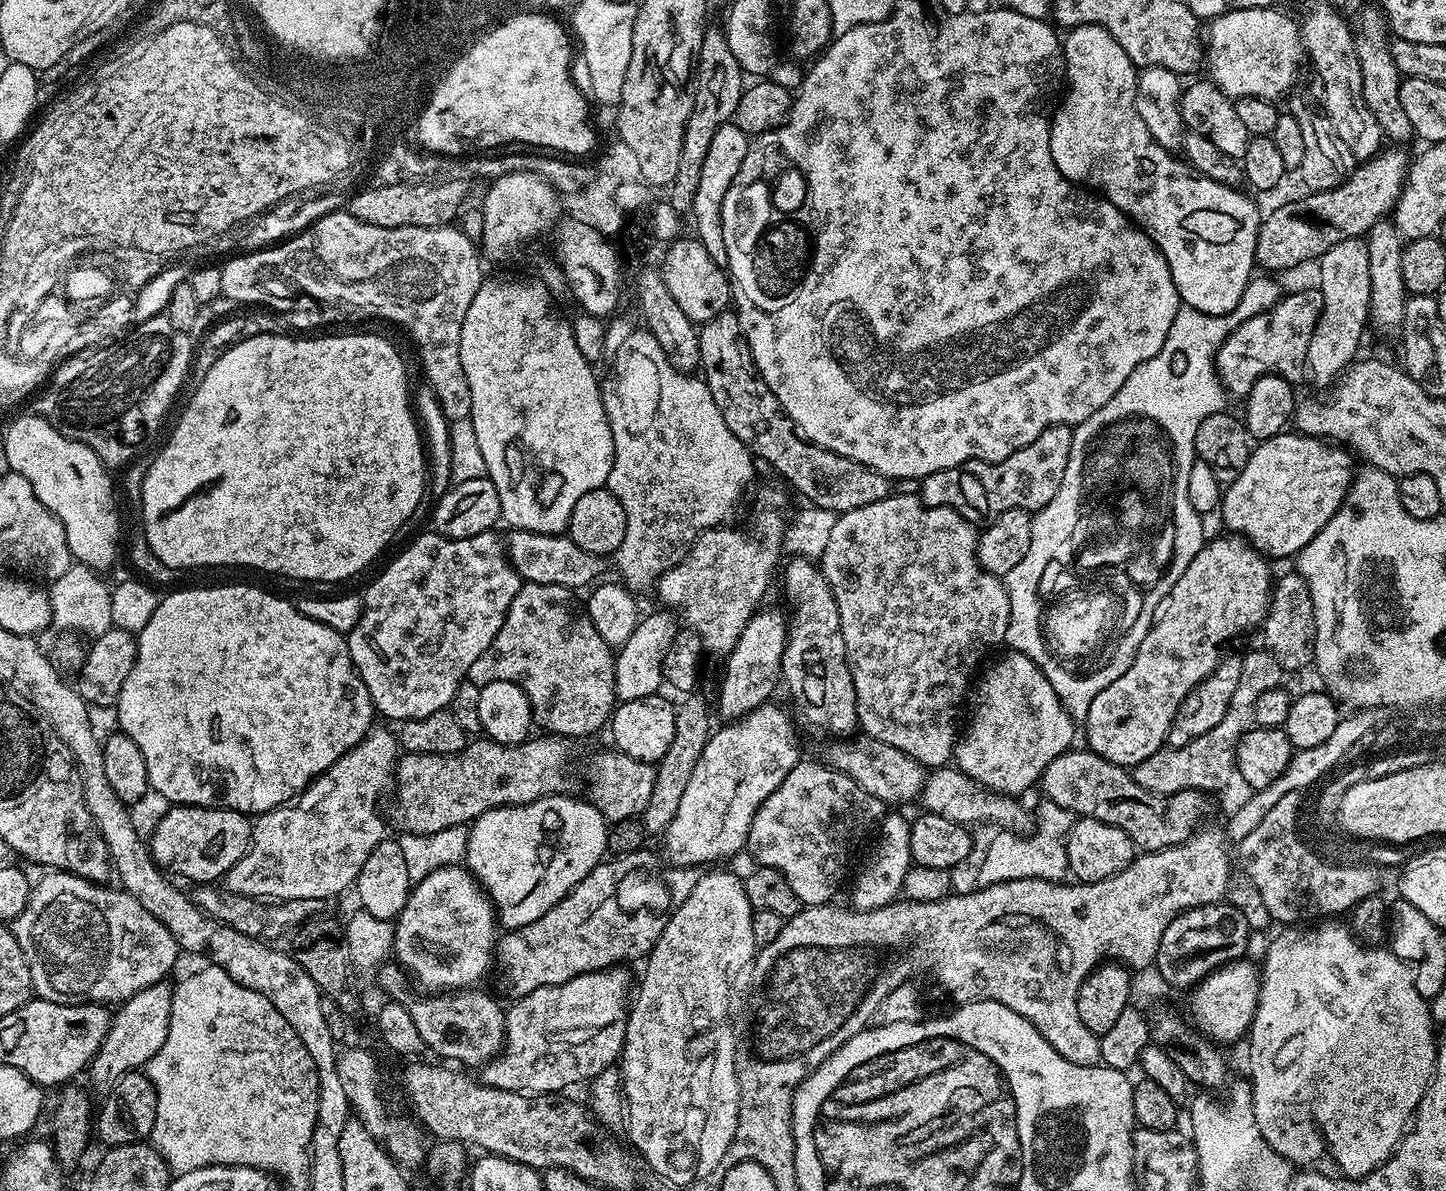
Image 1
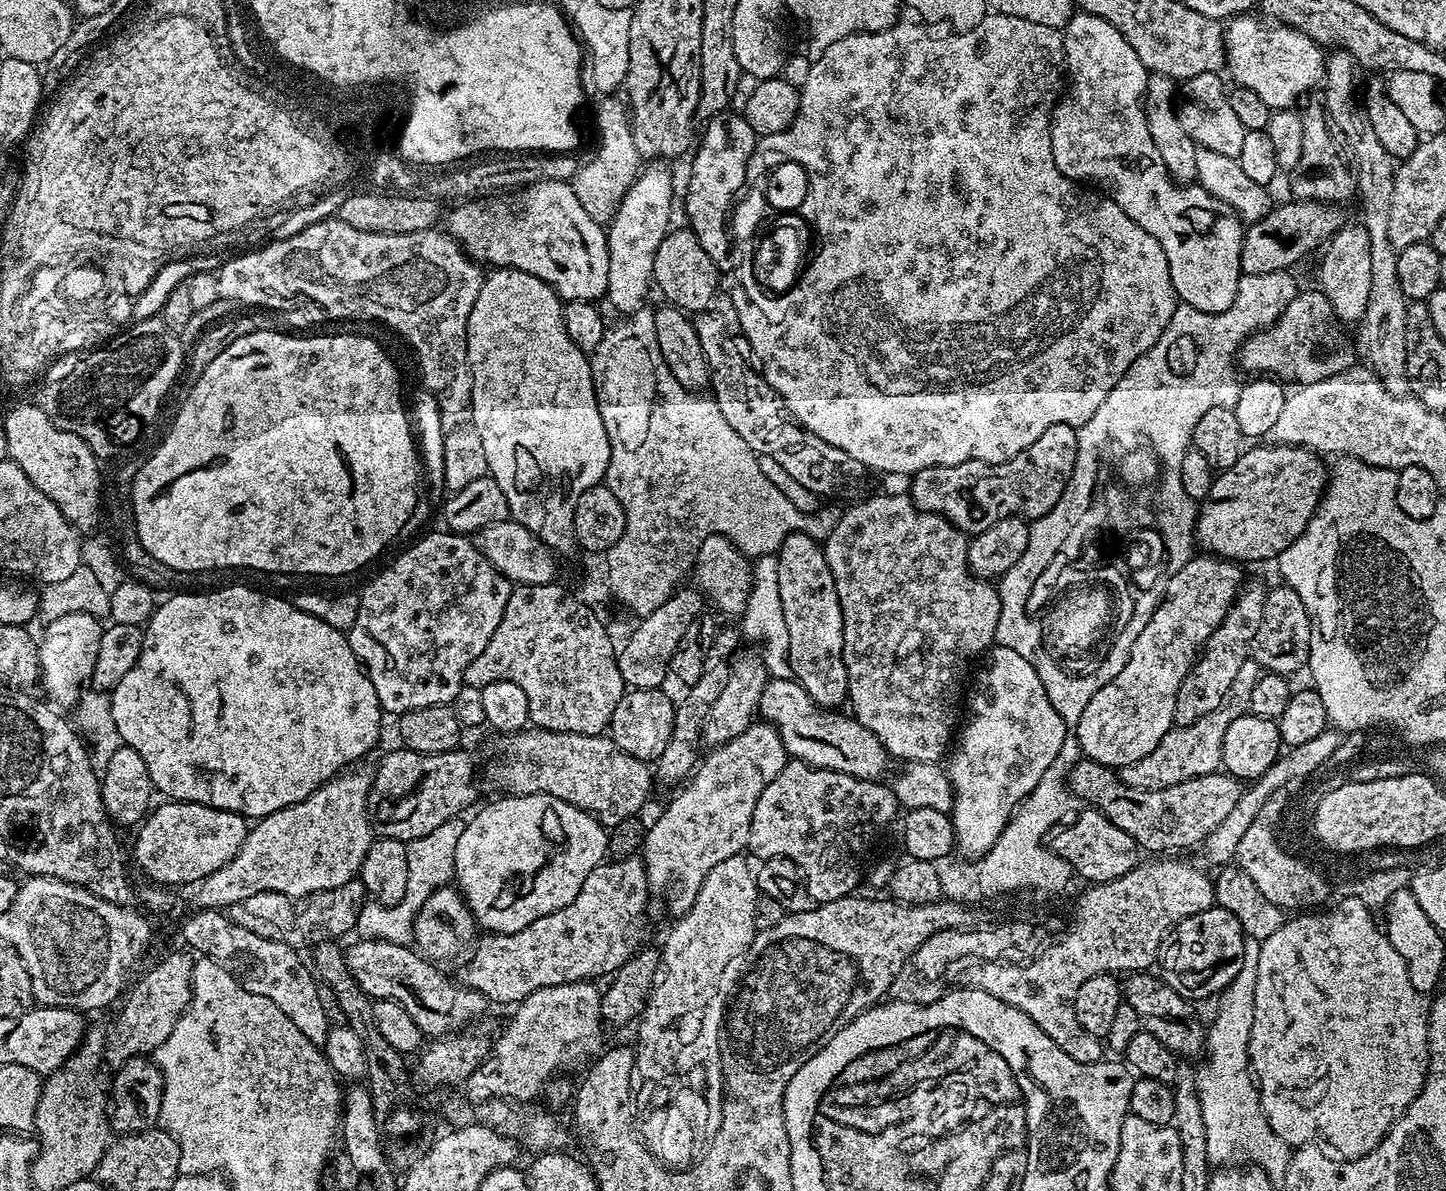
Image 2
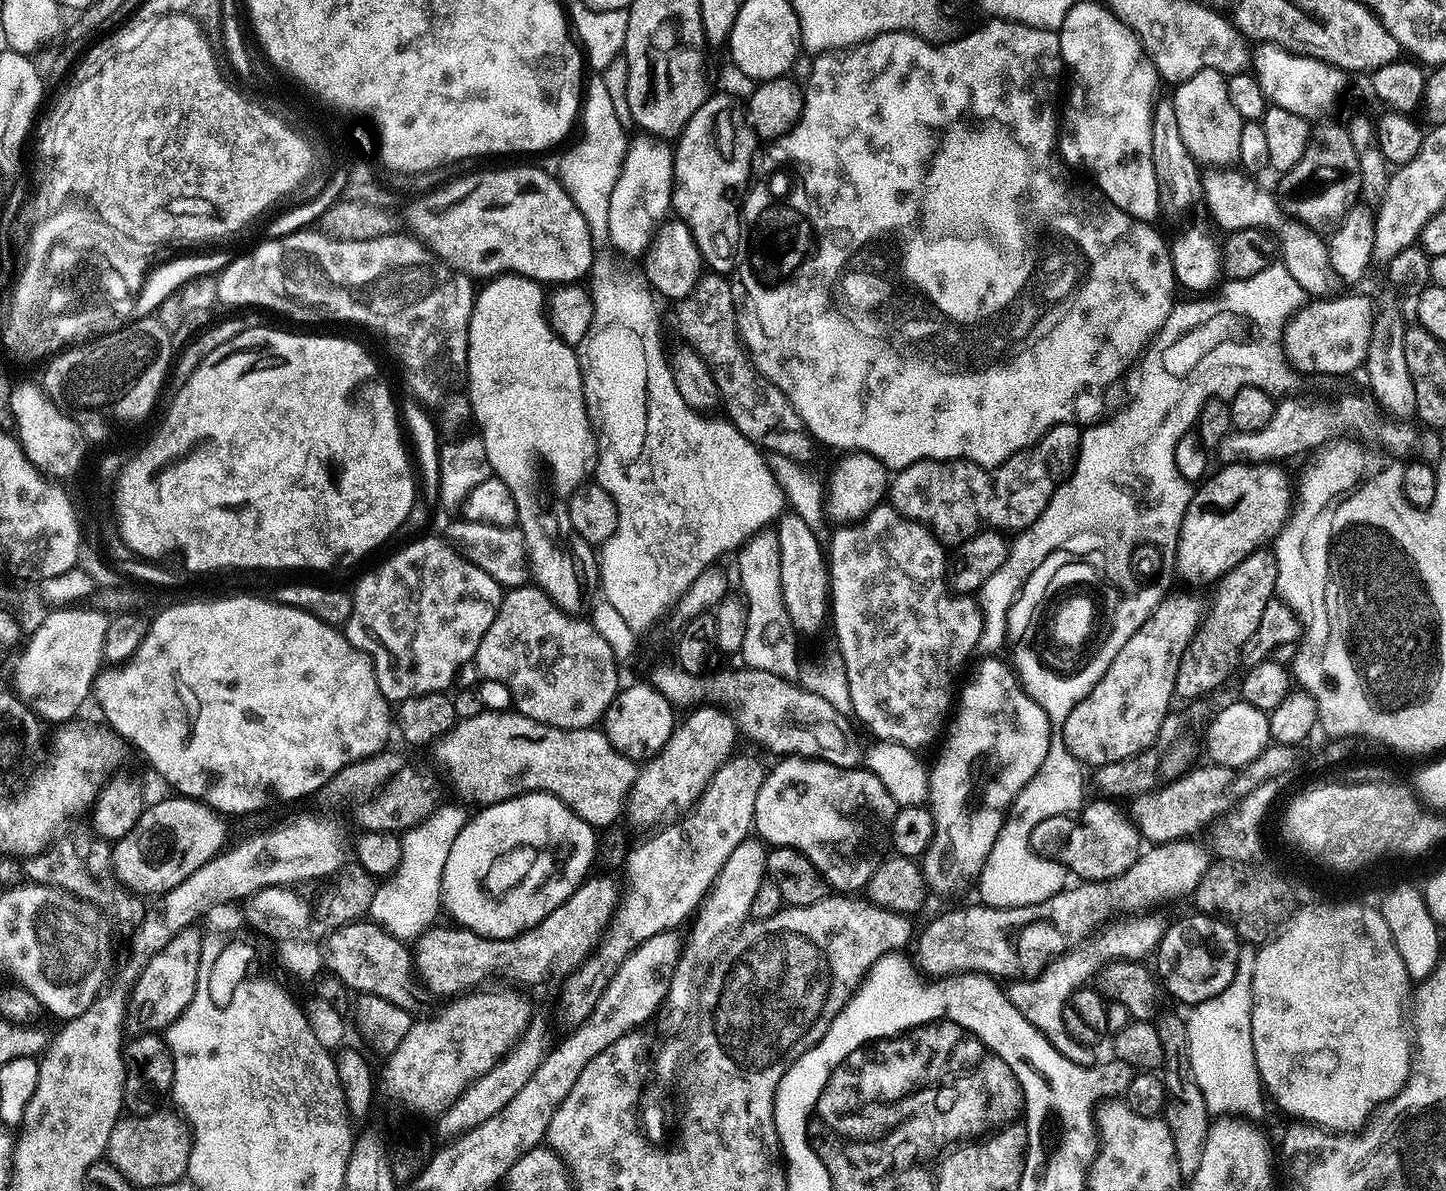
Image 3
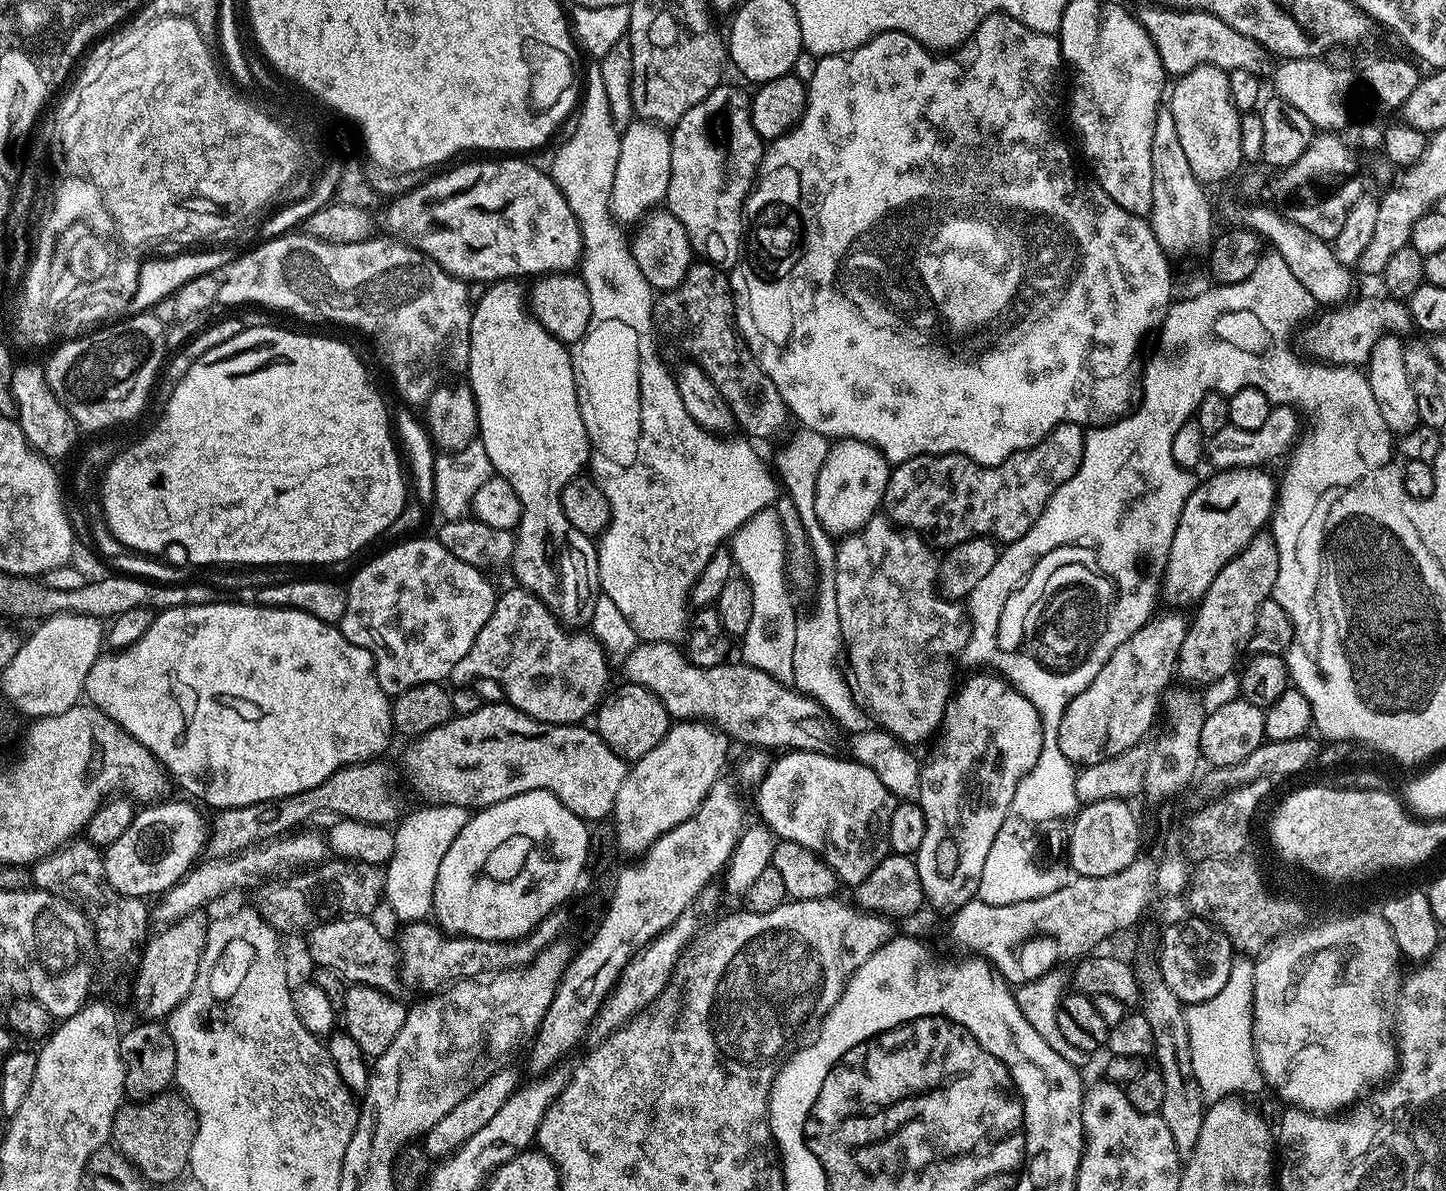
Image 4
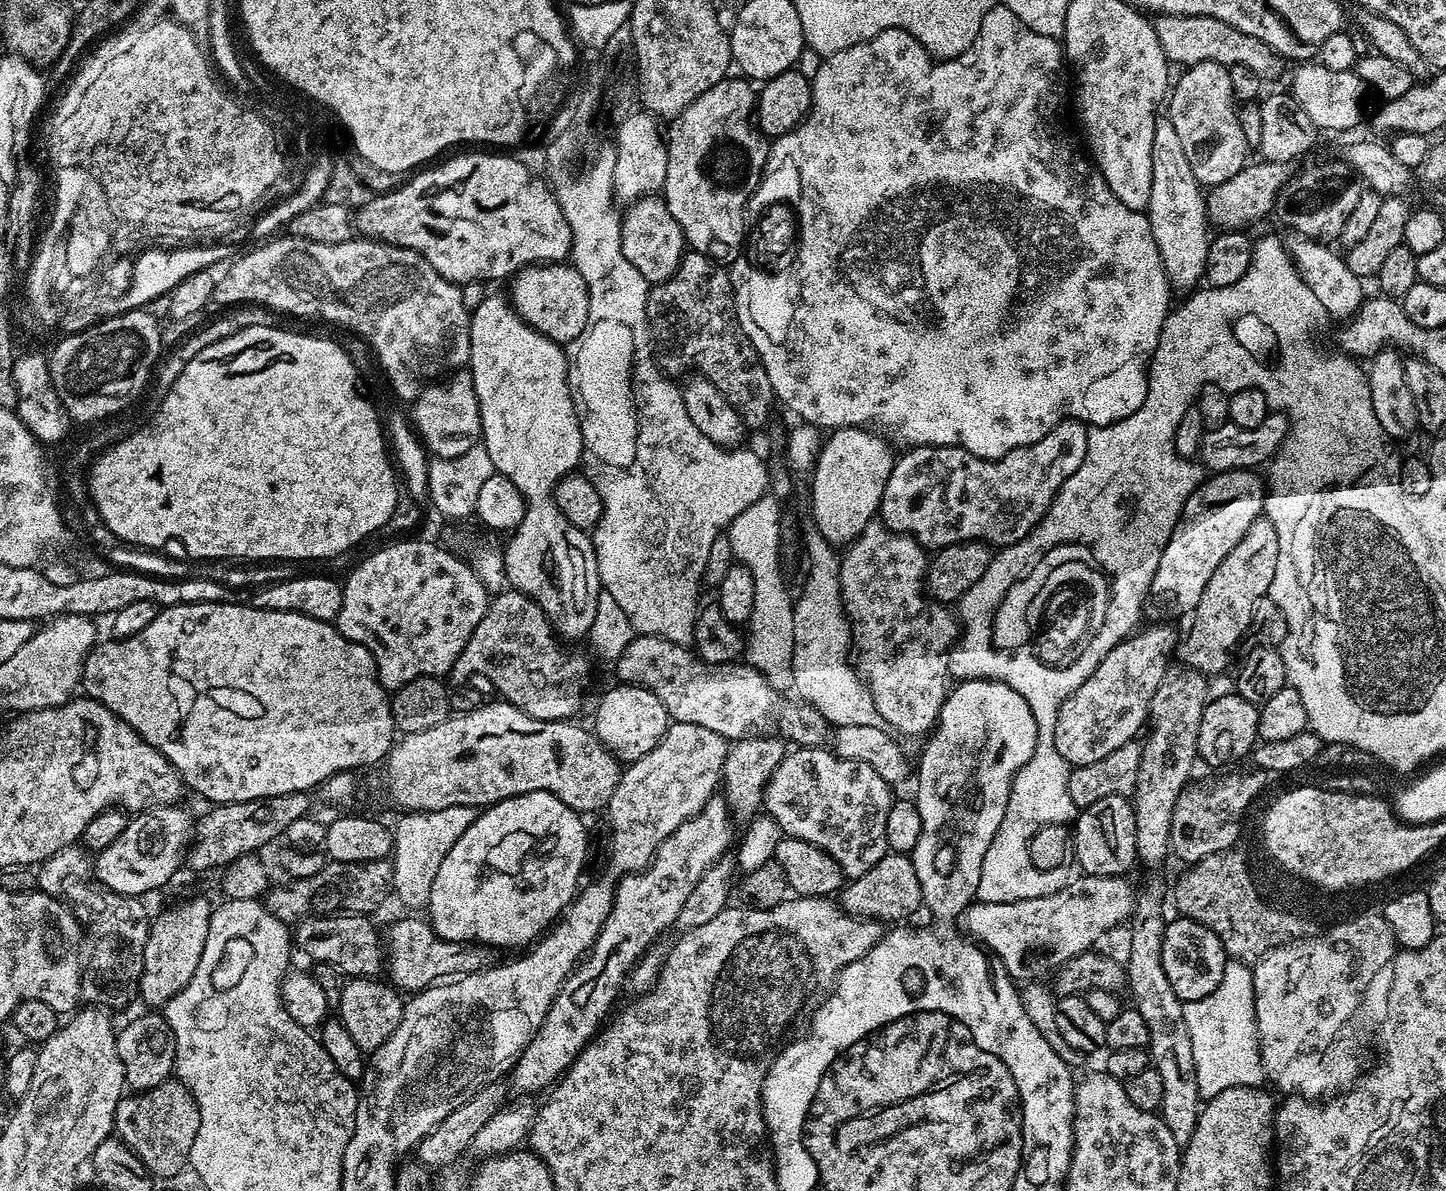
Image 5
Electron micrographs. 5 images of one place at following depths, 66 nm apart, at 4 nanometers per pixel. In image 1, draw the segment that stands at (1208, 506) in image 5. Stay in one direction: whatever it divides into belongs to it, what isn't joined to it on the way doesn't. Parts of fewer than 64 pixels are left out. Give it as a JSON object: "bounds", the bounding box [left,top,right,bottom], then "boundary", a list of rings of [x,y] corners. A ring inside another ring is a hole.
{"bounds":[1218,430,1354,558],"boundary":[[[1285,430],[1269,440],[1261,440],[1253,447],[1246,466],[1223,489],[1218,516],[1224,519],[1229,533],[1244,537],[1265,558],[1295,557],[1334,518],[1352,485],[1354,456],[1347,447],[1319,436],[1306,436],[1295,430]]]}

